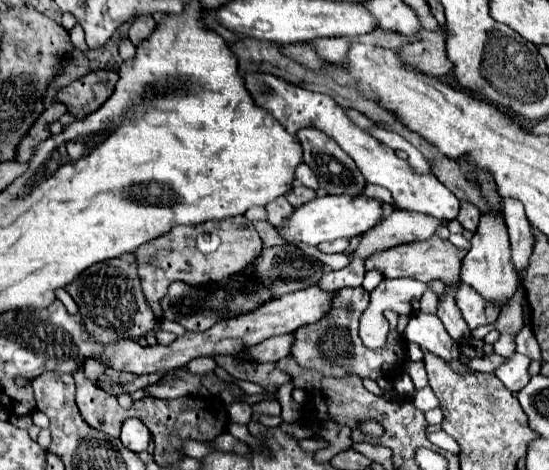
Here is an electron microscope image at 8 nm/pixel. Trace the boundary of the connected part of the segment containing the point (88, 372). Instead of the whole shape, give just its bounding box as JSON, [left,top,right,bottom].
[84,359,104,381]

